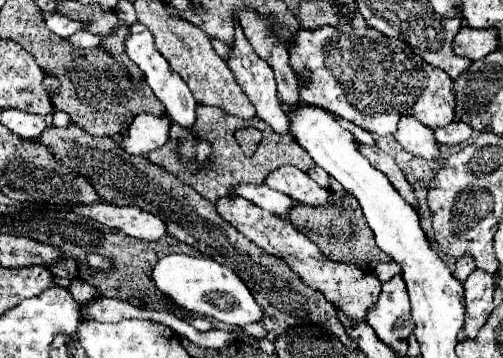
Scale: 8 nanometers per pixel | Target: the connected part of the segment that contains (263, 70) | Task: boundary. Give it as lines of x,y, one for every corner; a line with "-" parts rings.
234,19
234,41
230,45
230,53
228,53
228,67
234,73
236,83
242,87
242,91
246,93
246,97
252,101
252,105
256,107
256,115
266,121
276,133
288,133
288,117
282,111
282,103
276,97
276,83
274,83
274,75
272,69
262,63
262,59
252,51
252,45
244,39
244,33
240,29
240,25
236,25

